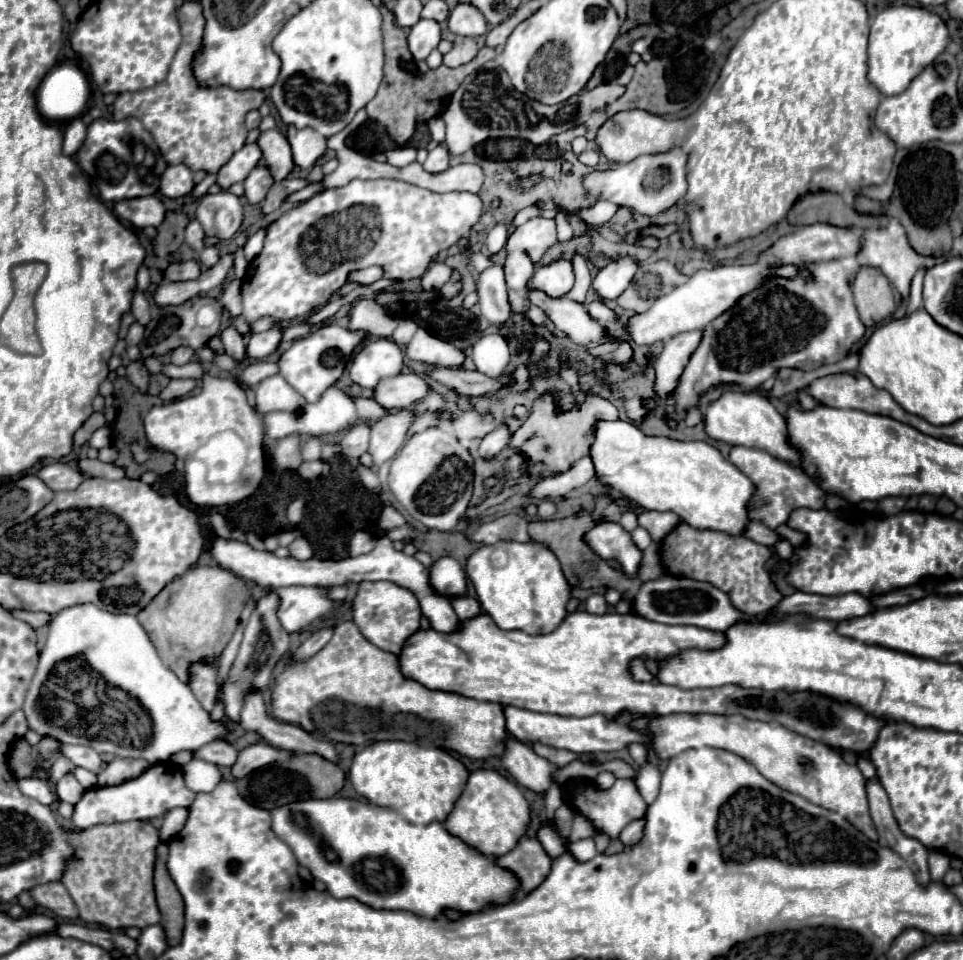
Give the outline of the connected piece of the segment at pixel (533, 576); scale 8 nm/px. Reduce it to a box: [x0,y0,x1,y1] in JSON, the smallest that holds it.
[465,541,571,635]

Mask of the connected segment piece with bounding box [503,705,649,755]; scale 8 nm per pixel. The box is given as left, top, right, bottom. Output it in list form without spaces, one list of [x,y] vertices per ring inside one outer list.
[[[503,707],[505,713],[505,729],[509,729],[509,735],[523,741],[523,743],[545,743],[557,749],[569,749],[577,755],[581,753],[599,753],[599,751],[617,751],[625,749],[629,743],[647,743],[649,737],[633,731],[629,727],[631,719],[637,715],[633,713],[621,713],[615,719],[609,719],[605,715],[591,715],[591,717],[561,717],[561,715],[547,715],[547,713],[535,713],[519,707]]]

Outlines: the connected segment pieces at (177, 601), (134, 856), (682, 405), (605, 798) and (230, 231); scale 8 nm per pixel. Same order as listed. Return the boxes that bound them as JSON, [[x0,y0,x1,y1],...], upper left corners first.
[[137,567,249,683],[65,821,159,929],[663,261,865,413],[565,779,647,839],[197,193,243,239]]

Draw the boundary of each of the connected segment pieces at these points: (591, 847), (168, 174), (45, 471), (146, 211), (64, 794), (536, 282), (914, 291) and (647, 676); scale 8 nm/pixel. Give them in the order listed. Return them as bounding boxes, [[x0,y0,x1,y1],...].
[[569,839,597,861],[161,165,193,197],[39,463,85,491],[113,195,165,227],[55,773,85,805],[531,259,573,299],[906,268,926,315],[631,659,653,681]]

